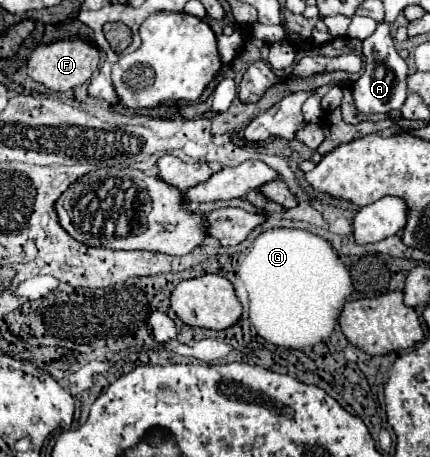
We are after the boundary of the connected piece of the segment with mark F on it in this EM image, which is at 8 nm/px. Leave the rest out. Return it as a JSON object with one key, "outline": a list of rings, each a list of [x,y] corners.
{"outline":[[[84,38],[76,40],[58,40],[52,44],[42,44],[30,52],[30,58],[26,60],[26,72],[32,80],[48,86],[54,92],[66,92],[72,90],[84,82],[88,82],[94,74],[94,70],[100,64],[100,48],[92,46]]]}

